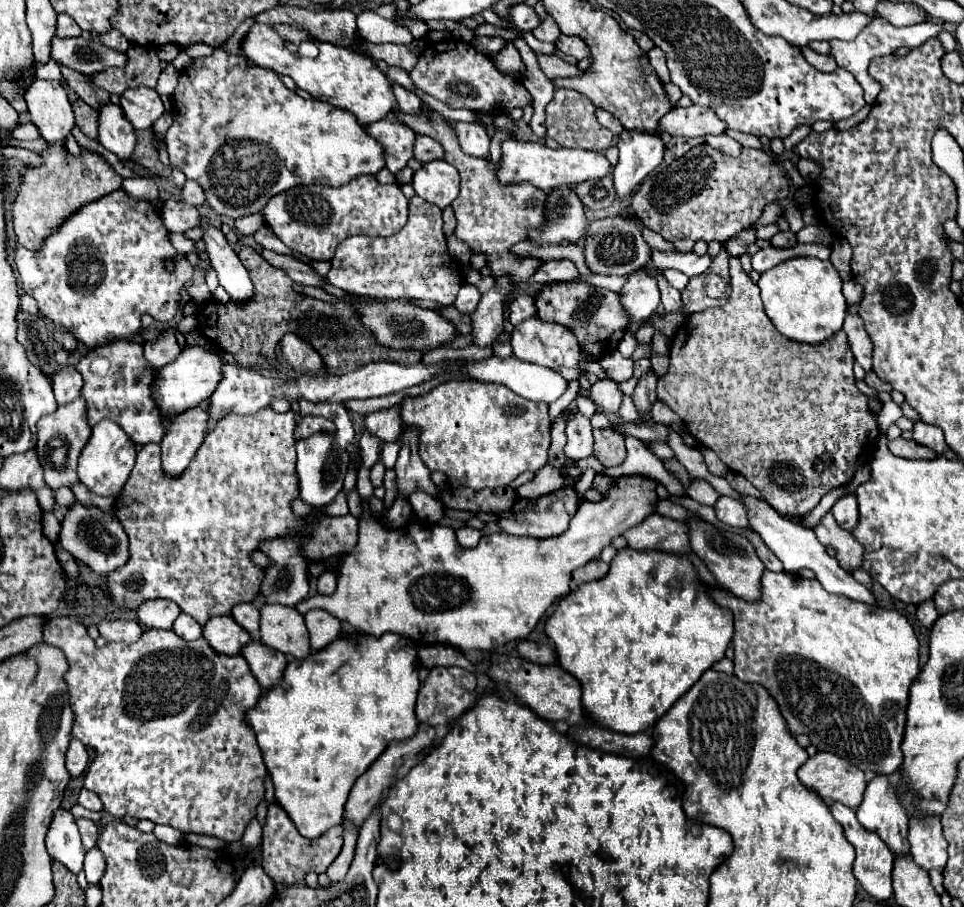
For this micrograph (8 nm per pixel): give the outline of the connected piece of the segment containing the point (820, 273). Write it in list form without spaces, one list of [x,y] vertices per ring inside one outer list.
[[[815,257],[791,259],[763,273],[757,285],[761,289],[767,317],[787,339],[815,345],[829,339],[843,327],[847,303],[841,293],[843,281],[831,261],[821,261]]]

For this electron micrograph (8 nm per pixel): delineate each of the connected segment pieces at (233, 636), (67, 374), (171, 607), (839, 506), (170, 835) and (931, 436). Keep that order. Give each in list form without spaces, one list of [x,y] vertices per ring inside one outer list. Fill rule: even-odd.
[[[231,615],[209,619],[203,625],[203,637],[211,647],[215,647],[215,651],[221,651],[223,655],[237,655],[243,643],[251,639],[247,631],[243,631],[243,627],[231,619]]]
[[[71,365],[59,369],[51,379],[51,383],[53,383],[53,393],[57,403],[69,403],[69,399],[75,399],[83,387],[83,379],[79,371]]]
[[[153,599],[137,609],[139,623],[151,629],[171,629],[181,609],[167,599]]]
[[[847,495],[843,499],[839,499],[833,509],[831,509],[837,525],[845,531],[853,531],[859,523],[859,515],[857,515],[857,499],[853,495]]]
[[[155,825],[153,835],[157,835],[157,839],[165,841],[167,845],[181,845],[183,843],[183,833],[169,827],[169,825]]]
[[[915,421],[913,439],[917,443],[929,447],[929,449],[935,449],[939,455],[943,455],[947,451],[947,443],[945,443],[943,431],[937,425],[929,425],[929,423],[923,423],[923,421]]]

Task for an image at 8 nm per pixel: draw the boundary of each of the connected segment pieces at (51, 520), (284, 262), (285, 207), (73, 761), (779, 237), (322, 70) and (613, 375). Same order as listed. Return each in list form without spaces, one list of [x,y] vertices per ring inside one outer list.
[[[44,513],[42,519],[43,532],[52,542],[55,542],[61,530],[61,522],[53,513]]]
[[[263,249],[259,251],[263,255],[263,259],[279,269],[283,269],[297,285],[319,285],[321,281],[325,281],[321,275],[315,275],[315,271],[309,267],[309,263],[305,261],[299,261],[295,257],[289,257],[289,255],[279,255],[275,251],[269,251],[269,249]]]
[[[359,175],[343,187],[291,187],[271,197],[261,211],[265,223],[289,249],[319,261],[331,261],[335,247],[351,235],[395,235],[407,223],[407,213],[407,197],[399,185],[381,185],[375,175]]]
[[[73,737],[69,751],[67,751],[67,769],[69,769],[71,777],[79,777],[85,771],[87,761],[89,761],[89,755],[87,755],[85,745]]]
[[[781,231],[781,233],[771,237],[771,245],[775,245],[775,247],[795,247],[797,237],[795,237],[793,231]]]
[[[253,23],[253,27],[247,31],[247,35],[241,41],[243,55],[251,59],[255,65],[273,69],[279,75],[289,75],[299,89],[311,93],[315,99],[331,103],[337,109],[345,109],[353,113],[361,125],[379,121],[393,111],[397,101],[391,83],[379,71],[377,63],[371,57],[323,41],[317,41],[317,47],[319,47],[319,55],[315,59],[303,59],[299,57],[295,45],[285,41],[277,33],[275,25],[265,25],[265,23]]]
[[[613,351],[611,355],[599,359],[599,365],[607,373],[607,377],[617,383],[623,383],[633,375],[633,361],[625,359],[619,351]]]

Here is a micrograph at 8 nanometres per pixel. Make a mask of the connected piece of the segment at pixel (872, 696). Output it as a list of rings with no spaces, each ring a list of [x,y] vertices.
[[[765,571],[763,575],[763,595],[759,603],[747,603],[731,593],[723,593],[719,589],[711,589],[711,597],[723,605],[729,607],[735,615],[735,637],[733,637],[733,649],[735,649],[735,675],[743,683],[759,683],[763,685],[769,695],[777,701],[781,717],[787,723],[787,729],[797,735],[803,733],[811,739],[811,745],[815,745],[819,751],[829,751],[835,753],[843,759],[847,759],[851,765],[855,765],[861,771],[871,771],[877,775],[891,775],[897,771],[903,763],[903,751],[901,751],[901,741],[905,735],[905,723],[907,723],[907,705],[909,705],[909,687],[911,683],[919,677],[919,641],[915,637],[915,631],[911,623],[907,621],[905,615],[901,615],[895,609],[883,609],[879,605],[867,605],[859,601],[851,601],[843,595],[833,595],[827,593],[817,579],[805,579],[795,573],[773,573]]]

